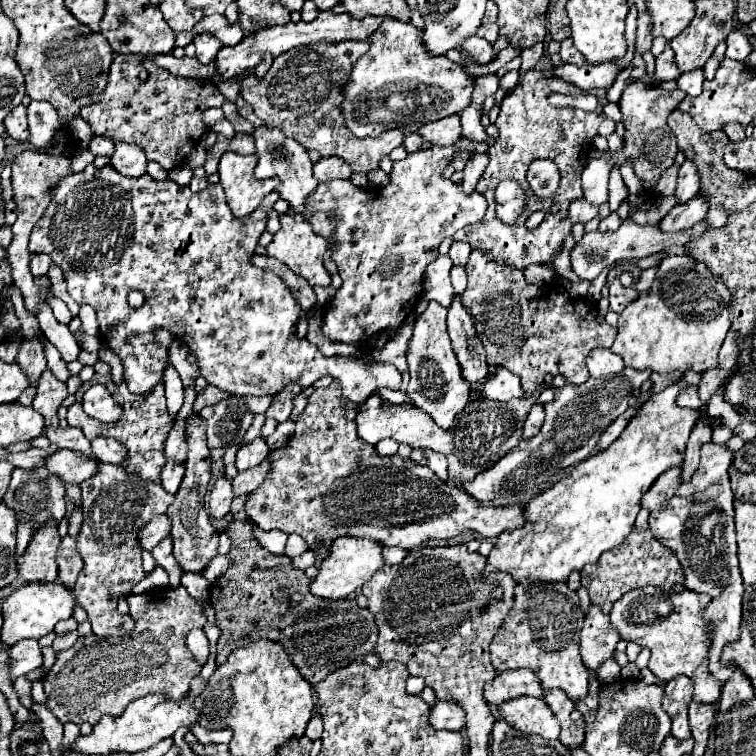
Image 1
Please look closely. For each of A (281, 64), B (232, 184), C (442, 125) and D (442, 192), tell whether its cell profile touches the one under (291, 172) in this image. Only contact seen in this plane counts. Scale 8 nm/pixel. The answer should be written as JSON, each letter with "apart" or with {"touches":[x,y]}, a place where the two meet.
{"A":{"touches":[287,136]},"B":{"touches":[266,177]},"C":"apart","D":{"touches":[305,198]}}

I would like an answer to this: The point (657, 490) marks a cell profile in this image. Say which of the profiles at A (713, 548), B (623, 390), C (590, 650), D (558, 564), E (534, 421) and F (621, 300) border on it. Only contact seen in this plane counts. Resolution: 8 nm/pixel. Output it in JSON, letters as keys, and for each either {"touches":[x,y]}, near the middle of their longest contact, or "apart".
{"A":{"touches":[667,500]},"B":"apart","C":"apart","D":{"touches":[654,481]},"E":"apart","F":"apart"}

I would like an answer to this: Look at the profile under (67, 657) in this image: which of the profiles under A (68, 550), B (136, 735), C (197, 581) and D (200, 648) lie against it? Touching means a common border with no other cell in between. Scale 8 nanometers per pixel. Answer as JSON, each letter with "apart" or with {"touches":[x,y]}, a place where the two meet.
{"A":"apart","B":{"touches":[136,699]},"C":{"touches":[188,592]},"D":{"touches":[189,649]}}

